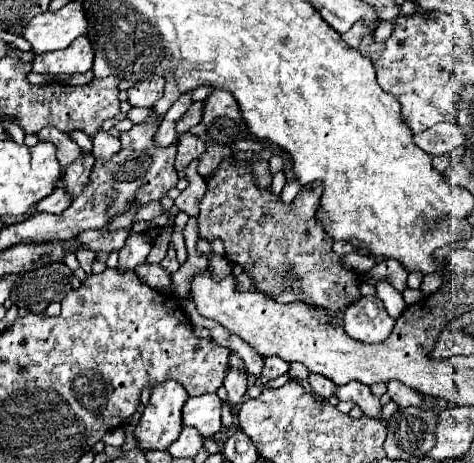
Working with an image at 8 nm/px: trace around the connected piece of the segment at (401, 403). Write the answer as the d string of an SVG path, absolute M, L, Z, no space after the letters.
M389 382L387 386L389 386L387 394L391 396L391 400L393 400L401 410L405 410L405 408L409 408L409 406L417 406L417 408L421 408L421 410L433 410L433 408L435 408L435 402L425 402L419 392L413 392L411 388L405 388L403 384Z

